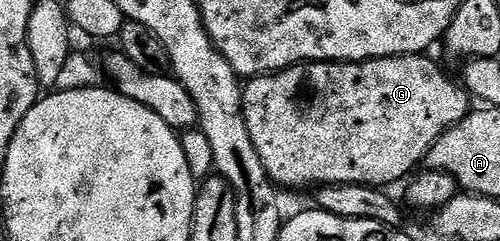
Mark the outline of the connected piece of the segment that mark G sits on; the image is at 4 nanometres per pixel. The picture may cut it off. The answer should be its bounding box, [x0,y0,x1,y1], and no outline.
[243,55,473,189]

